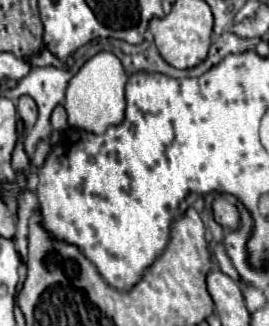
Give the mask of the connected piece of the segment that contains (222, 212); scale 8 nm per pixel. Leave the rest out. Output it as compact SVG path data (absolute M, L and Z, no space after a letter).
M216 194L214 196L214 202L212 202L212 210L214 210L214 220L220 224L220 226L226 226L226 228L236 228L240 218L238 218L238 210L232 202L228 202L222 194Z

